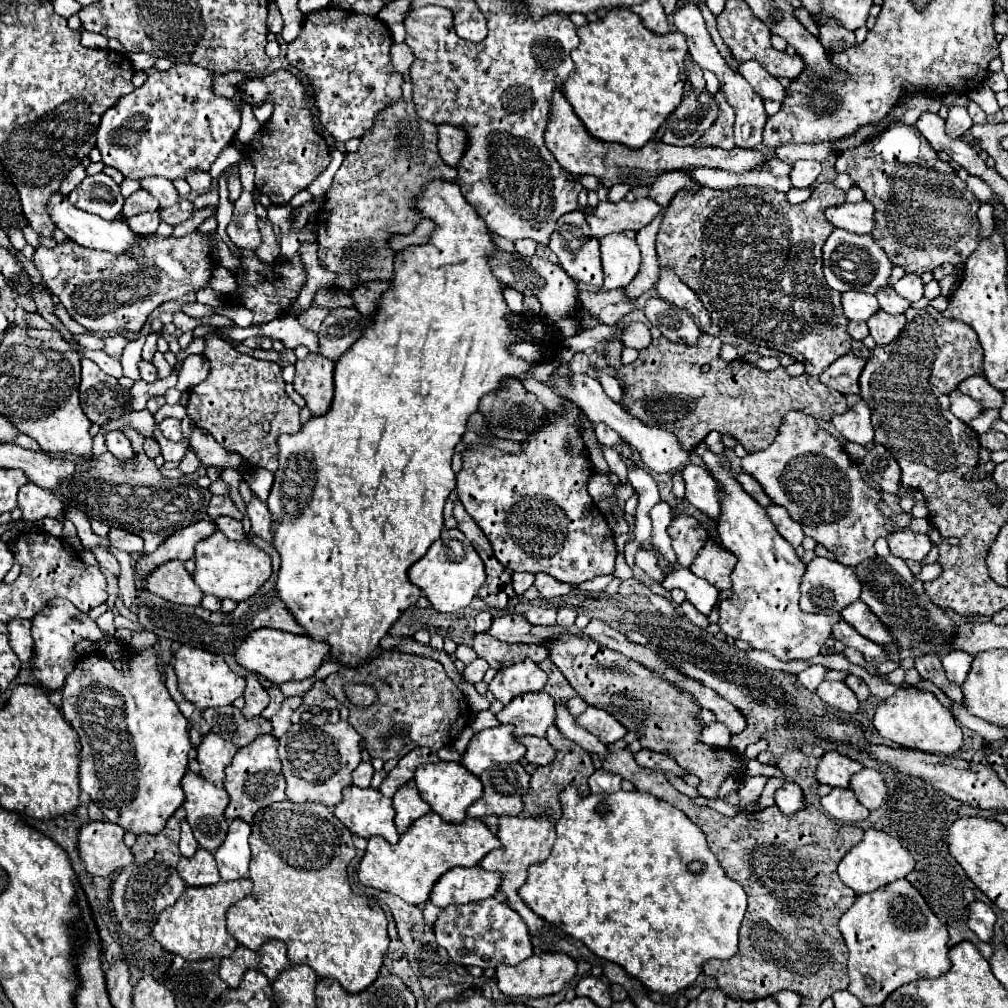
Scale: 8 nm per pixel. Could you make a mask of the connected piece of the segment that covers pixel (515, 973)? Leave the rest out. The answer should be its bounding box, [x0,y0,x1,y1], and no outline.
[497,953,577,997]

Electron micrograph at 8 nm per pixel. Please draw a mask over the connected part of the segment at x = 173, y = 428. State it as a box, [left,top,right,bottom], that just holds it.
[161,419,183,441]

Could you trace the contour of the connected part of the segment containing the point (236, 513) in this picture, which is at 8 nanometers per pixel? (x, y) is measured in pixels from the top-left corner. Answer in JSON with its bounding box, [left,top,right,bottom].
[207,495,243,521]

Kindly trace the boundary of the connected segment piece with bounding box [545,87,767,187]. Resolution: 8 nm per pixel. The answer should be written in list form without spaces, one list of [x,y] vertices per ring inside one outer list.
[[[561,87],[553,91],[551,99],[551,111],[549,121],[545,129],[545,145],[555,155],[559,165],[573,173],[573,175],[595,175],[605,187],[613,187],[617,183],[631,183],[633,187],[649,187],[651,181],[665,169],[693,169],[693,167],[713,167],[713,169],[725,169],[737,175],[763,169],[767,157],[761,151],[755,149],[731,149],[725,151],[721,147],[707,147],[707,149],[693,149],[693,147],[671,147],[665,143],[649,141],[641,149],[631,149],[621,143],[605,143],[601,139],[595,139],[583,125],[583,121],[575,115],[571,103],[563,97]]]

